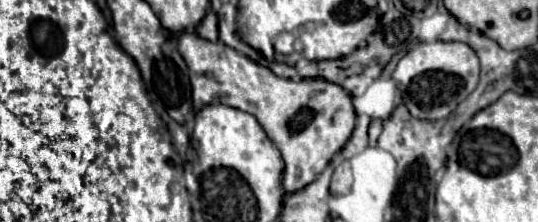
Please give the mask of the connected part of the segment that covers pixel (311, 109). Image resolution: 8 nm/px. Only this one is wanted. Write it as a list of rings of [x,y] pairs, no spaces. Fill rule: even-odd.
[[[181,32],[177,40],[179,40],[179,52],[189,66],[195,112],[199,112],[207,104],[225,104],[225,106],[253,114],[285,160],[283,186],[287,192],[299,192],[307,184],[311,184],[317,178],[317,174],[321,174],[325,170],[325,166],[329,164],[333,154],[339,152],[343,148],[343,144],[349,140],[349,136],[355,128],[355,110],[353,110],[349,94],[341,86],[321,80],[321,78],[303,78],[303,80],[295,82],[289,78],[275,76],[269,68],[255,64],[245,54],[239,54],[237,50],[229,48],[227,44],[209,42],[205,38],[197,36],[195,32]]]

